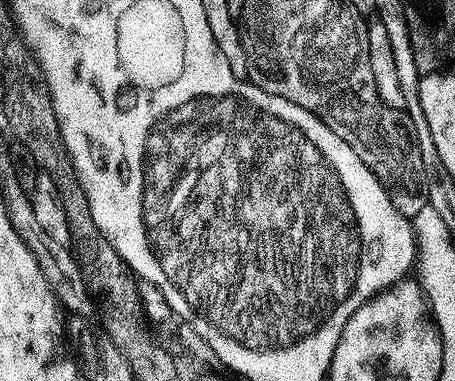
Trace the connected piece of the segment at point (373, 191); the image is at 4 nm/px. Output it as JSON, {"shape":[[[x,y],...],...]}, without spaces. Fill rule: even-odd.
{"shape":[[[369,173],[368,176],[365,176],[365,174],[345,176],[345,190],[349,192],[349,198],[351,198],[351,202],[353,202],[355,210],[357,210],[357,216],[363,218],[361,220],[363,236],[369,238],[365,242],[369,246],[367,256],[371,256],[371,258],[361,268],[359,288],[357,288],[357,300],[366,302],[376,295],[377,289],[380,286],[387,286],[390,280],[400,279],[401,262],[397,262],[397,258],[404,256],[407,262],[414,265],[416,257],[415,237],[412,234],[412,225],[409,223],[408,217],[401,215],[393,206],[389,194],[381,186],[381,182],[373,173]],[[404,226],[405,232],[403,234],[397,232],[397,230],[401,230]],[[395,234],[399,234],[399,239],[405,238],[405,242],[400,242]]]}

